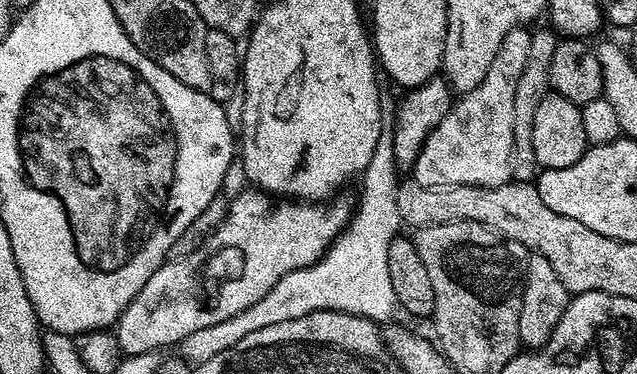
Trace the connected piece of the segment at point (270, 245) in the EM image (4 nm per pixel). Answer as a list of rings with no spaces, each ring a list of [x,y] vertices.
[[[246,187],[235,201],[229,202],[226,217],[217,231],[196,251],[167,260],[165,265],[154,272],[152,279],[148,279],[148,283],[140,287],[134,302],[120,314],[116,332],[123,354],[131,357],[141,353],[157,354],[158,349],[165,345],[181,346],[188,335],[204,327],[224,323],[224,319],[232,319],[232,315],[240,315],[240,311],[264,299],[264,295],[268,295],[268,291],[272,291],[272,287],[280,283],[285,273],[316,264],[342,236],[351,216],[351,202],[349,205],[342,195],[325,203],[303,203],[297,199],[275,200],[269,193]]]

